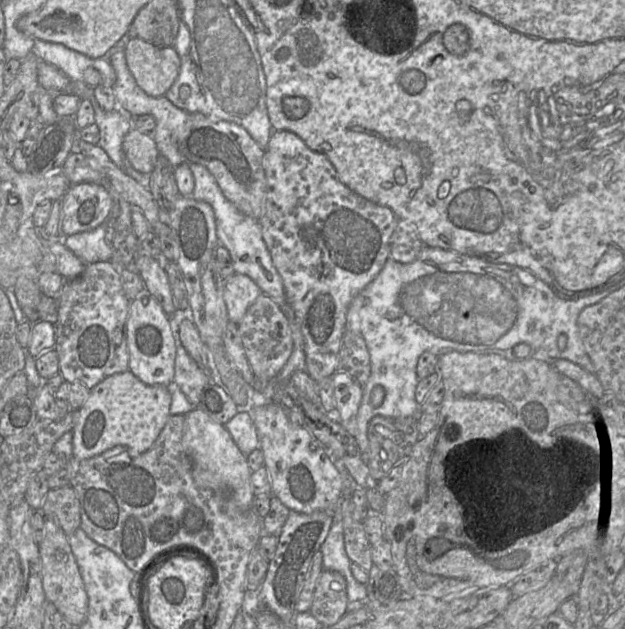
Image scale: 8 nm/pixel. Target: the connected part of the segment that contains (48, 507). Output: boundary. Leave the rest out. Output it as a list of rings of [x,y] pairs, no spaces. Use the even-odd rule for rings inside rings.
[[[71,485],[50,489],[40,512],[45,518],[51,518],[67,536],[80,528],[79,501]]]

